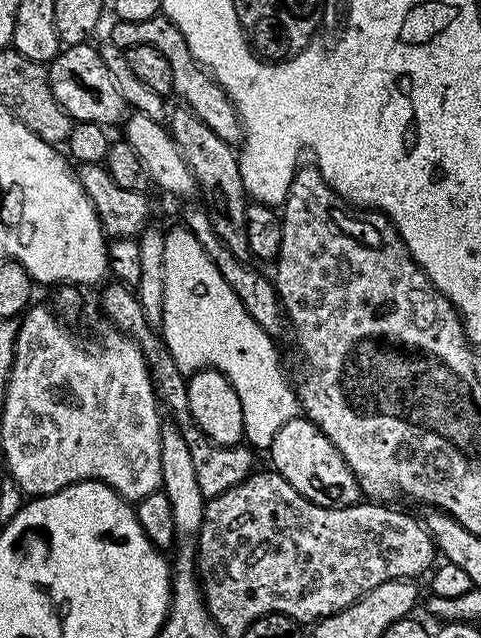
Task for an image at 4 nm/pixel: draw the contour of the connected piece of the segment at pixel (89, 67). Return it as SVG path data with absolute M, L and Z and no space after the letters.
M80 42L74 46L65 46L50 62L47 63L49 83L55 100L63 108L68 118L74 123L94 122L95 124L111 128L126 117L127 107L107 64L103 64L101 51L89 42Z

